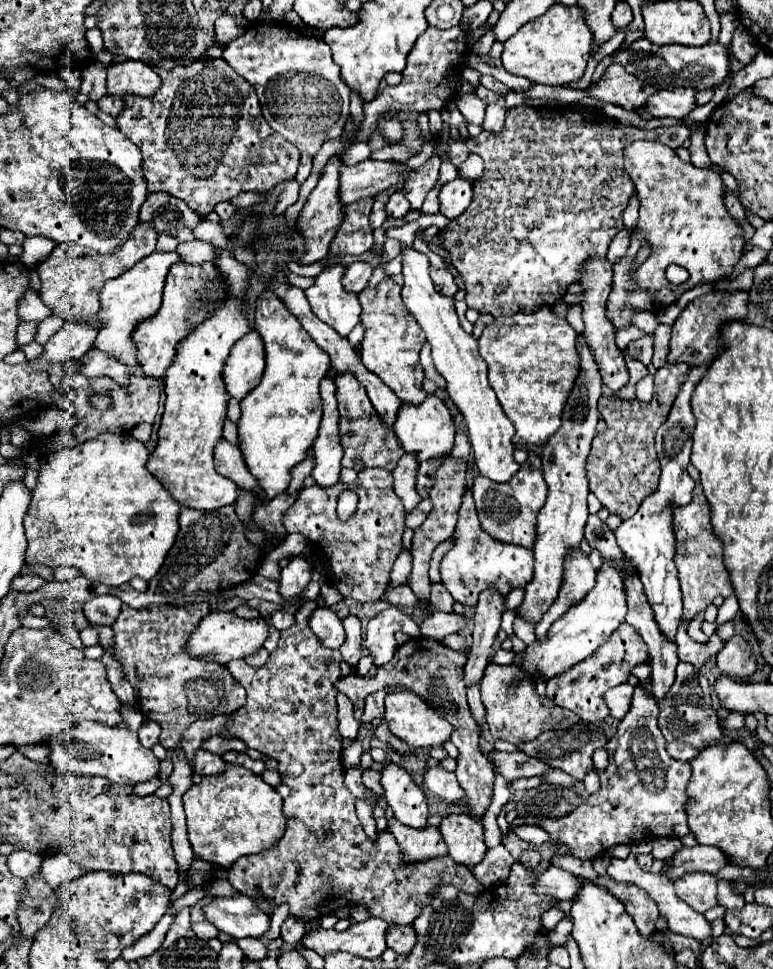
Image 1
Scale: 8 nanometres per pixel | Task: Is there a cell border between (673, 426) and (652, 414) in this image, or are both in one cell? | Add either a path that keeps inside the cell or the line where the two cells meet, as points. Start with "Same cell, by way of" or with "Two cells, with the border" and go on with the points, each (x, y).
Two cells, with the border (659, 479), (661, 467), (657, 451), (655, 450), (655, 436), (658, 429), (668, 418), (674, 401), (678, 397), (678, 393), (683, 389), (690, 373)

